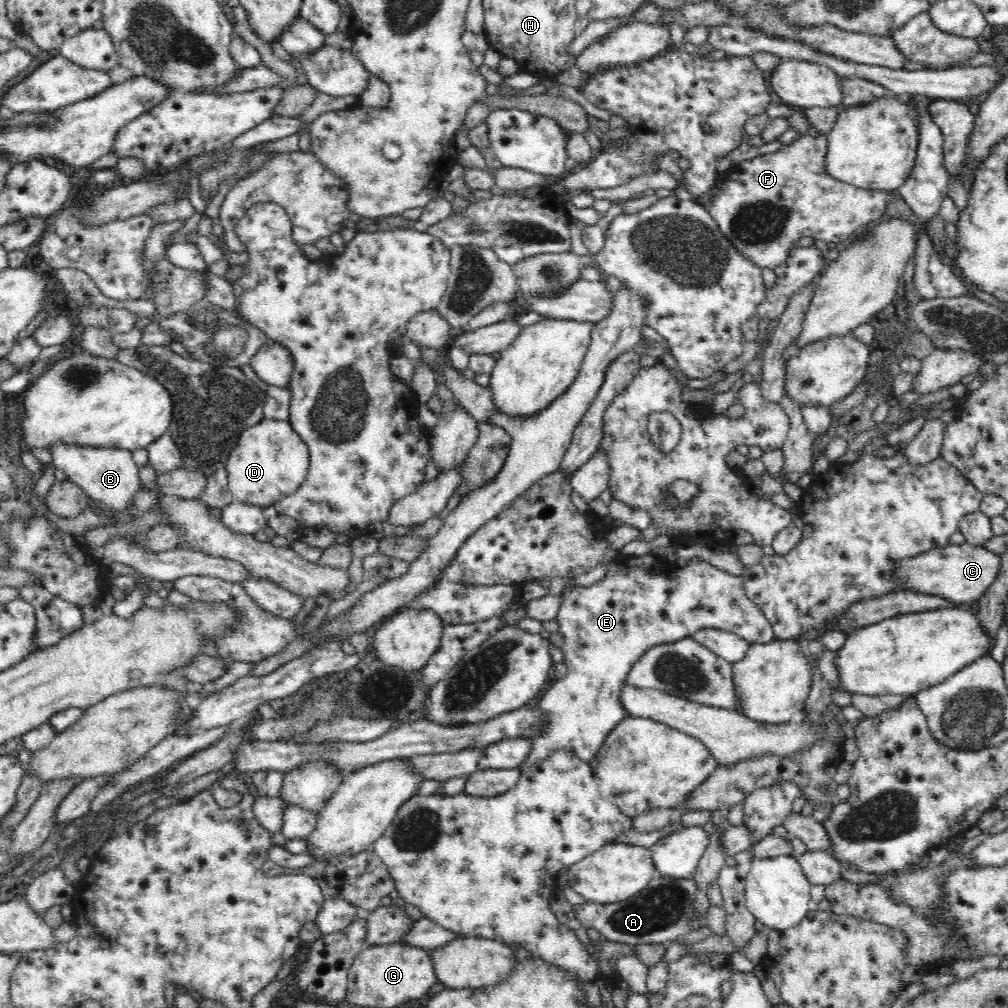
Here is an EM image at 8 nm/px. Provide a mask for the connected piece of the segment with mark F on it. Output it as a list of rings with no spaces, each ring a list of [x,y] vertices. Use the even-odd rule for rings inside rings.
[[[812,126],[801,133],[791,145],[782,146],[773,154],[754,157],[739,164],[733,164],[726,172],[718,174],[715,184],[716,193],[712,202],[704,207],[718,223],[720,231],[742,254],[742,257],[754,261],[758,267],[773,271],[781,265],[794,248],[800,247],[801,238],[812,237],[826,243],[836,243],[839,248],[846,245],[850,237],[858,230],[878,223],[892,200],[900,200],[898,189],[891,191],[858,189],[856,186],[831,178],[826,174],[828,138],[826,134],[816,134]]]

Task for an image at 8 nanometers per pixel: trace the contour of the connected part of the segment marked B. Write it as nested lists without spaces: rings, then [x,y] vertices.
[[[54,443],[49,451],[55,468],[63,471],[69,481],[77,484],[88,498],[104,502],[109,511],[128,509],[132,505],[132,497],[141,488],[140,468],[135,465],[131,450]]]

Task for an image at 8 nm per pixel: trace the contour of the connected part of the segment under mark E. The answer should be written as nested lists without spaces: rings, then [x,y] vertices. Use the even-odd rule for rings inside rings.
[[[652,553],[639,557],[618,556],[608,564],[607,573],[602,580],[591,586],[576,585],[563,599],[556,622],[560,627],[558,632],[564,640],[562,652],[567,673],[554,680],[550,688],[533,703],[547,715],[547,720],[540,734],[528,736],[530,754],[520,764],[521,771],[537,765],[558,749],[572,751],[588,764],[594,761],[607,734],[628,717],[620,700],[621,690],[632,665],[650,648],[680,642],[681,638],[690,637],[694,631],[704,628],[726,630],[743,638],[750,645],[767,644],[775,640],[774,628],[755,602],[749,600],[741,576],[720,570],[702,559],[693,558],[686,566],[679,566],[670,558],[664,559]]]

